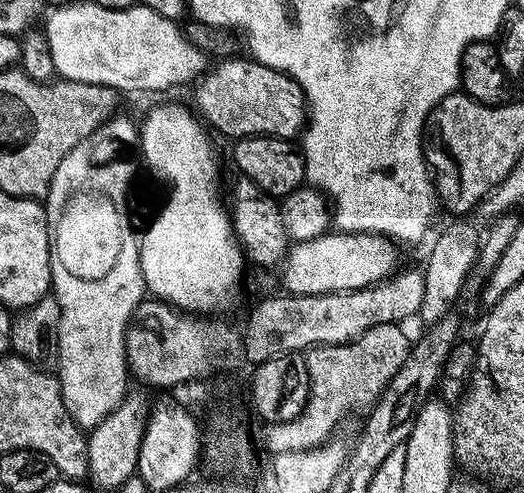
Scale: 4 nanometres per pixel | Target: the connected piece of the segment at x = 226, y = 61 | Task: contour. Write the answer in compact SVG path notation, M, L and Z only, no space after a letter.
M249 57L238 58L223 58L215 71L207 70L193 84L193 110L215 132L218 130L222 135L231 135L234 141L251 135L297 140L308 118L306 94L302 92L302 86L284 71L277 71Z

